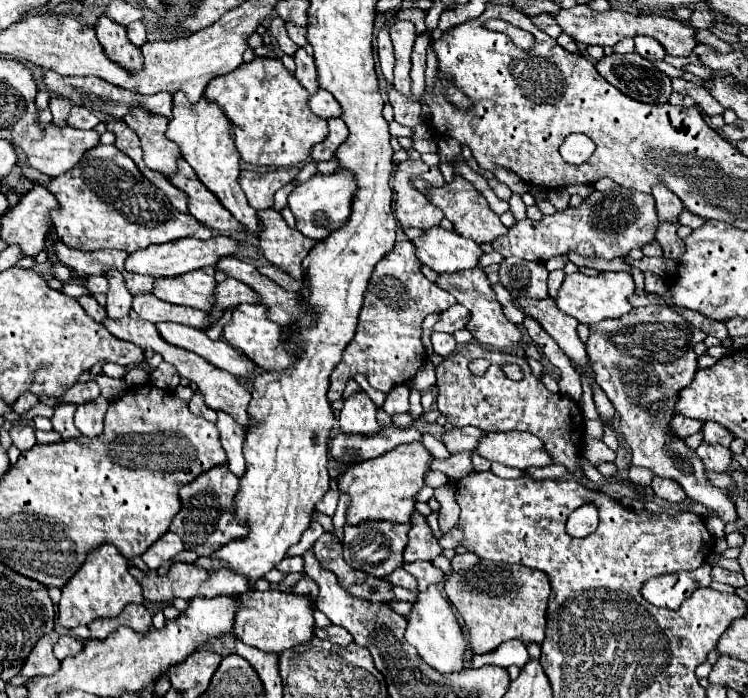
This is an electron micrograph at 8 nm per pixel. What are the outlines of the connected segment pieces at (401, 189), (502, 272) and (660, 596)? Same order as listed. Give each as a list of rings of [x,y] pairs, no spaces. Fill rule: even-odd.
[[[408,159],[397,165],[393,177],[395,189],[395,217],[399,219],[401,227],[417,227],[417,229],[431,229],[441,223],[441,209],[435,207],[423,193],[419,193],[412,185],[411,178],[418,176],[431,185],[445,185],[443,175],[435,167],[427,167],[419,160]]]
[[[507,257],[499,267],[499,283],[513,297],[547,297],[547,267],[535,261],[523,261],[519,257]]]
[[[703,563],[695,571],[683,571],[683,573],[671,573],[663,577],[649,579],[641,595],[657,605],[657,607],[667,607],[667,609],[679,609],[679,605],[697,589],[697,587],[709,587],[711,583],[711,565]]]

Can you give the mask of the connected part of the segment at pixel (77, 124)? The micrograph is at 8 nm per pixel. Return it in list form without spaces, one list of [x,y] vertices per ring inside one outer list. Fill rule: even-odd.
[[[75,105],[71,109],[71,115],[69,115],[69,125],[71,127],[75,127],[75,129],[93,129],[97,123],[99,123],[99,119],[91,111],[87,111],[85,107]]]

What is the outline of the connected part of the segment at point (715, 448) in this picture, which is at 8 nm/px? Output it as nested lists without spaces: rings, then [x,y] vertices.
[[[701,443],[697,449],[697,455],[701,457],[703,465],[707,471],[715,471],[715,473],[725,473],[731,469],[731,451],[727,447],[721,445],[707,445]]]

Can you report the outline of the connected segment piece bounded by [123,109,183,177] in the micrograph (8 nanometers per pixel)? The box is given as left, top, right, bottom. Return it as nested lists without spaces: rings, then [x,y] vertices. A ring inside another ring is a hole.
[[[131,109],[123,121],[139,135],[145,165],[165,177],[175,175],[177,159],[183,159],[183,153],[165,137],[169,119],[161,115],[147,115],[143,109]]]

